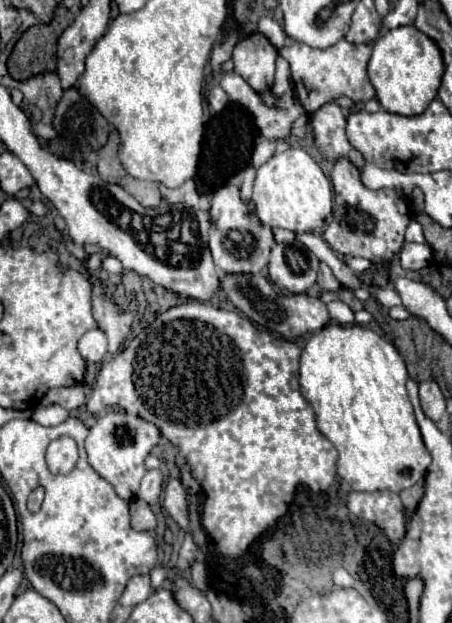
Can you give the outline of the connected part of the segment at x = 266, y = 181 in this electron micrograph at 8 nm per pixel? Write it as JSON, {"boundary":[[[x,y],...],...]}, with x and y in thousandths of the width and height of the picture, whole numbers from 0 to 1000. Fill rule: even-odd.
{"boundary":[[[637,238],[633,244],[602,250],[584,266],[566,273],[562,340],[588,363],[615,363],[655,376],[717,366],[735,347],[735,299],[712,270],[668,238]]]}

